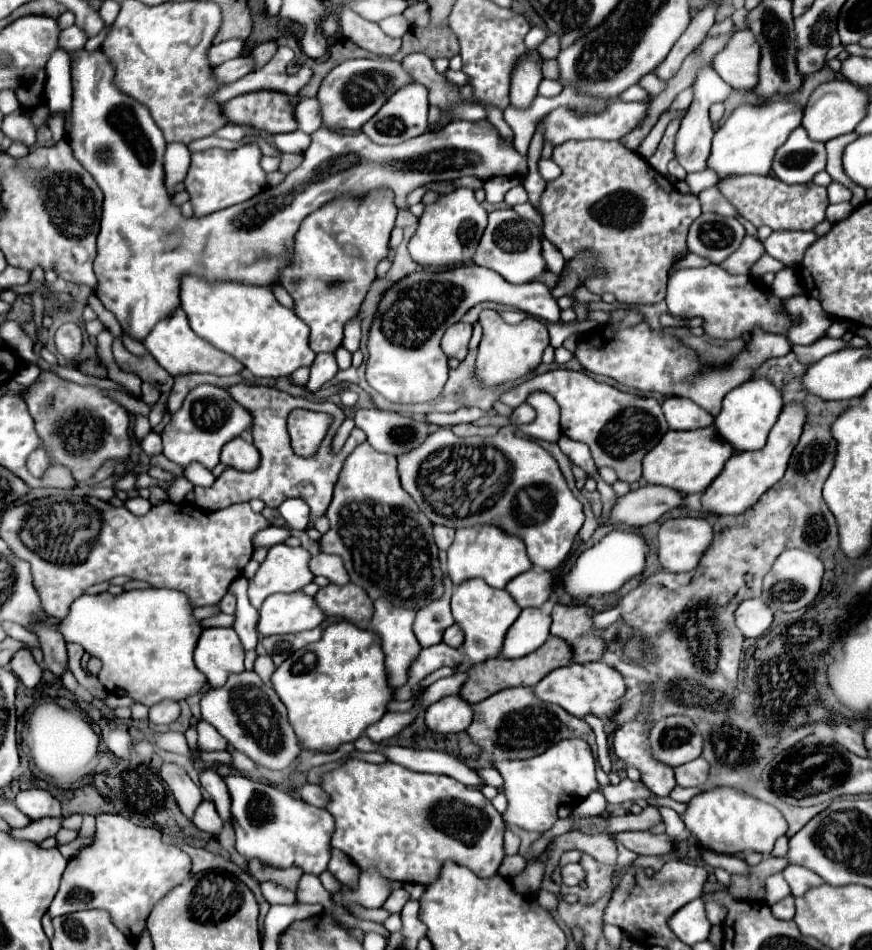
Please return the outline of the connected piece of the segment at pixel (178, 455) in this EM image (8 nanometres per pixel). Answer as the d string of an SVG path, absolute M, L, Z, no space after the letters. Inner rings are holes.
M210 384L196 386L186 396L182 408L176 414L172 414L172 420L162 430L164 456L180 466L186 466L192 460L196 460L204 464L208 470L212 470L218 464L222 446L238 438L246 428L250 428L252 420L254 420L252 412L236 404L236 400L230 396L226 388L218 388Z

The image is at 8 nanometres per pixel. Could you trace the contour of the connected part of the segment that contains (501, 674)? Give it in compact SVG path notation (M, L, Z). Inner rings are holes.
M550 636L534 654L528 654L524 658L516 658L516 660L504 660L504 658L488 658L480 664L474 664L466 674L466 682L460 688L460 696L468 702L468 704L476 704L480 700L486 700L488 696L496 694L498 690L506 690L506 688L514 688L514 686L534 686L542 676L546 676L548 672L570 664L572 660L572 652L570 646L560 640Z

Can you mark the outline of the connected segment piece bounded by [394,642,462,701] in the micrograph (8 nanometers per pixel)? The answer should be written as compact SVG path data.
M444 642L422 648L420 654L416 656L416 660L412 662L410 670L408 670L408 682L398 689L394 694L395 700L406 701L412 696L412 689L430 672L442 668L442 666L450 666L456 668L462 662L462 654L450 646L446 646Z

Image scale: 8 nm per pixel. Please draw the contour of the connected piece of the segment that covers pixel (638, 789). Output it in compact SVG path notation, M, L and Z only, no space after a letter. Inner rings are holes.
M624 778L618 786L602 786L602 792L610 804L624 804L624 802L636 802L638 798L654 798L654 794L644 786L644 782L634 782Z

